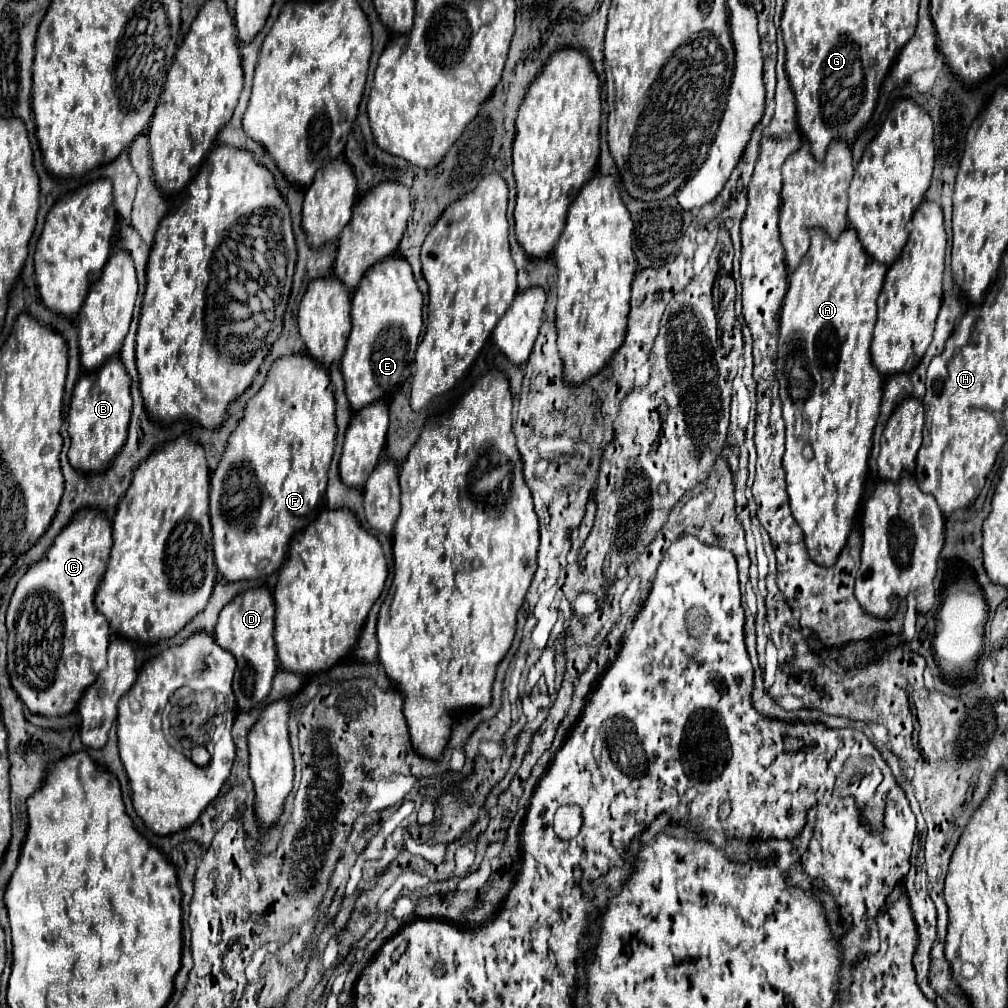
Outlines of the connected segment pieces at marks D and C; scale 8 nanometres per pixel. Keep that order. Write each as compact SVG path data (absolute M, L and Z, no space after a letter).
M266 586L250 588L242 594L238 594L232 602L228 602L216 624L214 640L218 646L228 650L236 658L234 696L238 702L238 710L254 708L268 696L268 692L272 688L272 676L278 668L276 646L274 646L274 598L272 598L272 592Z
M84 508L56 536L42 560L38 560L18 580L6 612L8 630L8 674L12 688L34 714L64 716L78 704L80 694L96 680L106 666L110 624L94 610L94 590L102 582L112 548L111 523L102 512Z

